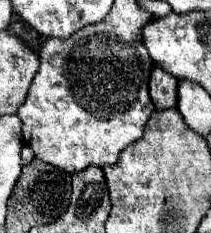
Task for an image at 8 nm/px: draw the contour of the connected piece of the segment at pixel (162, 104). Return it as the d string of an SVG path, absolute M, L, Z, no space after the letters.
M154 67L150 73L150 97L156 109L170 109L176 107L176 87L178 79L174 79L170 73L162 71L160 67Z

